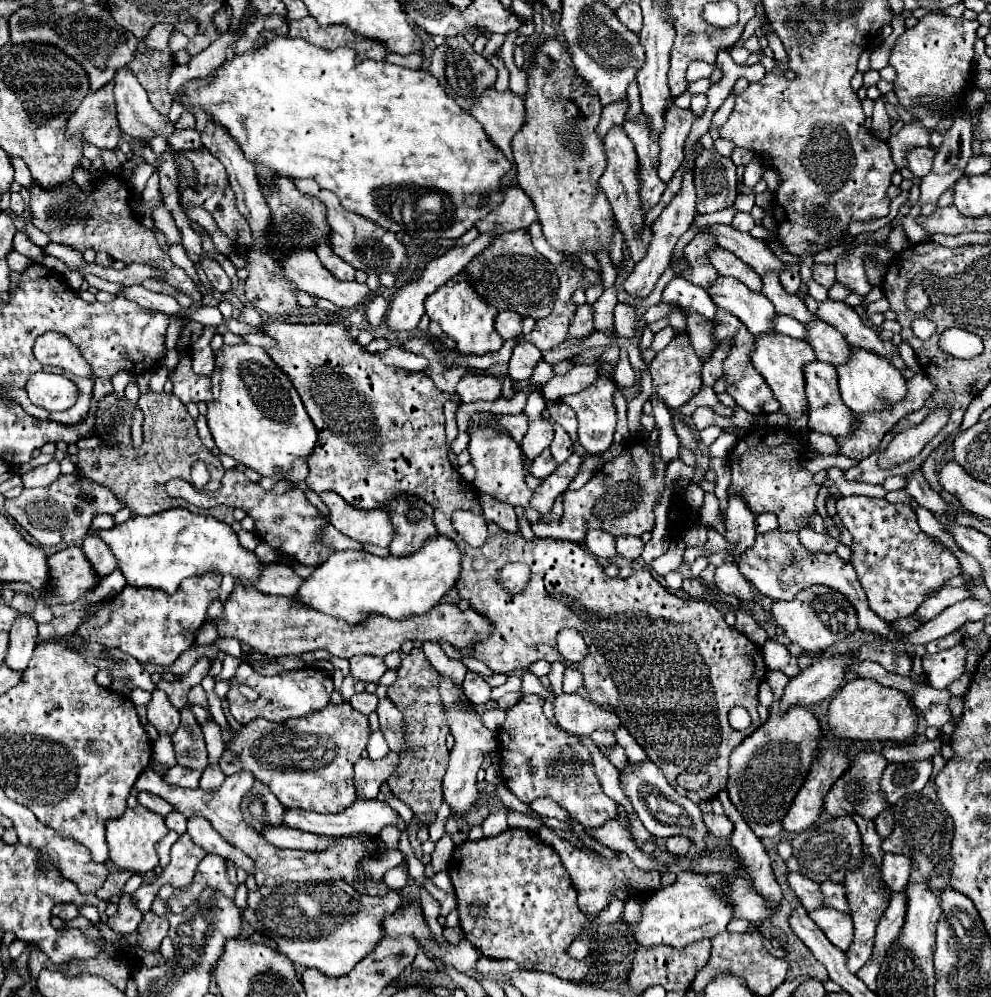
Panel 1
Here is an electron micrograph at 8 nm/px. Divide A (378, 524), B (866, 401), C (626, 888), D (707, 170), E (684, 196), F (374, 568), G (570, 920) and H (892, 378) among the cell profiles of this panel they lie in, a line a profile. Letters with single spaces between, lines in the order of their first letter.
A
B H
C
D
E
F
G

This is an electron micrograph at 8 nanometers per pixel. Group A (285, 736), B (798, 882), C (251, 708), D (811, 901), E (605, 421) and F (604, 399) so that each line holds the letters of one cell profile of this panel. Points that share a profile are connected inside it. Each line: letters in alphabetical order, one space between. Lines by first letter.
A
B D
C
E F

